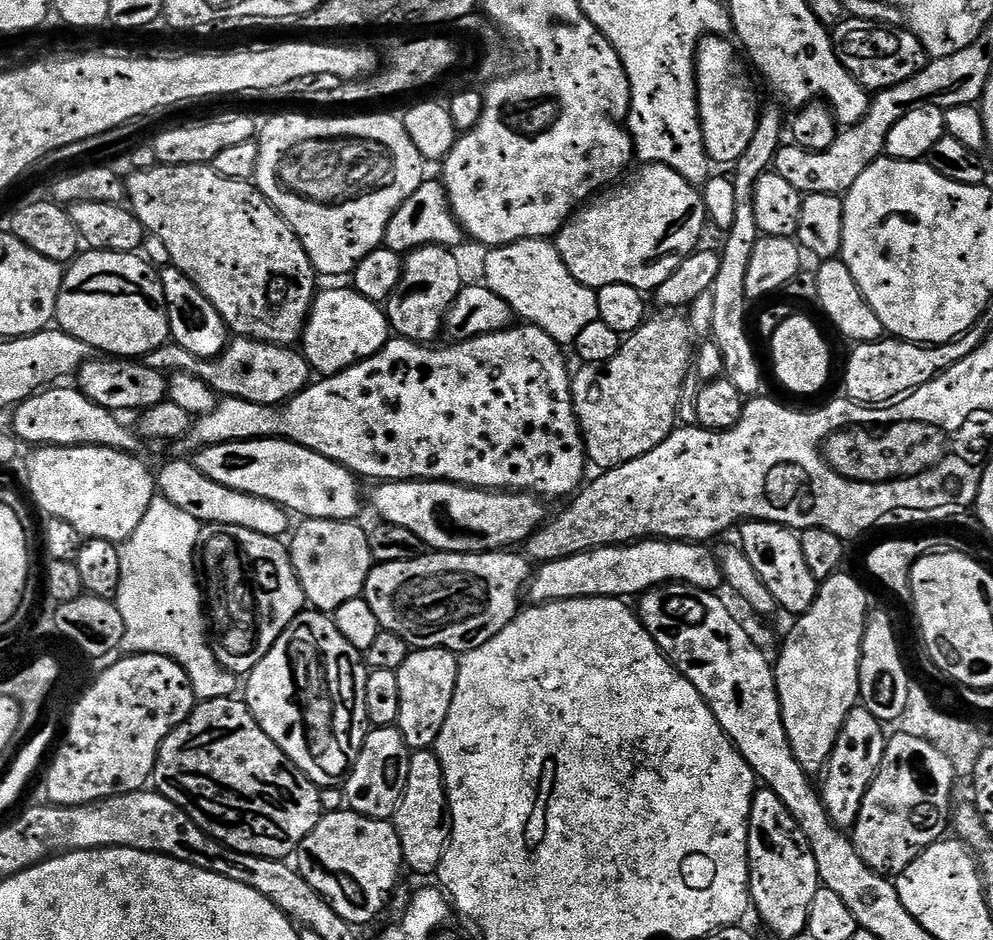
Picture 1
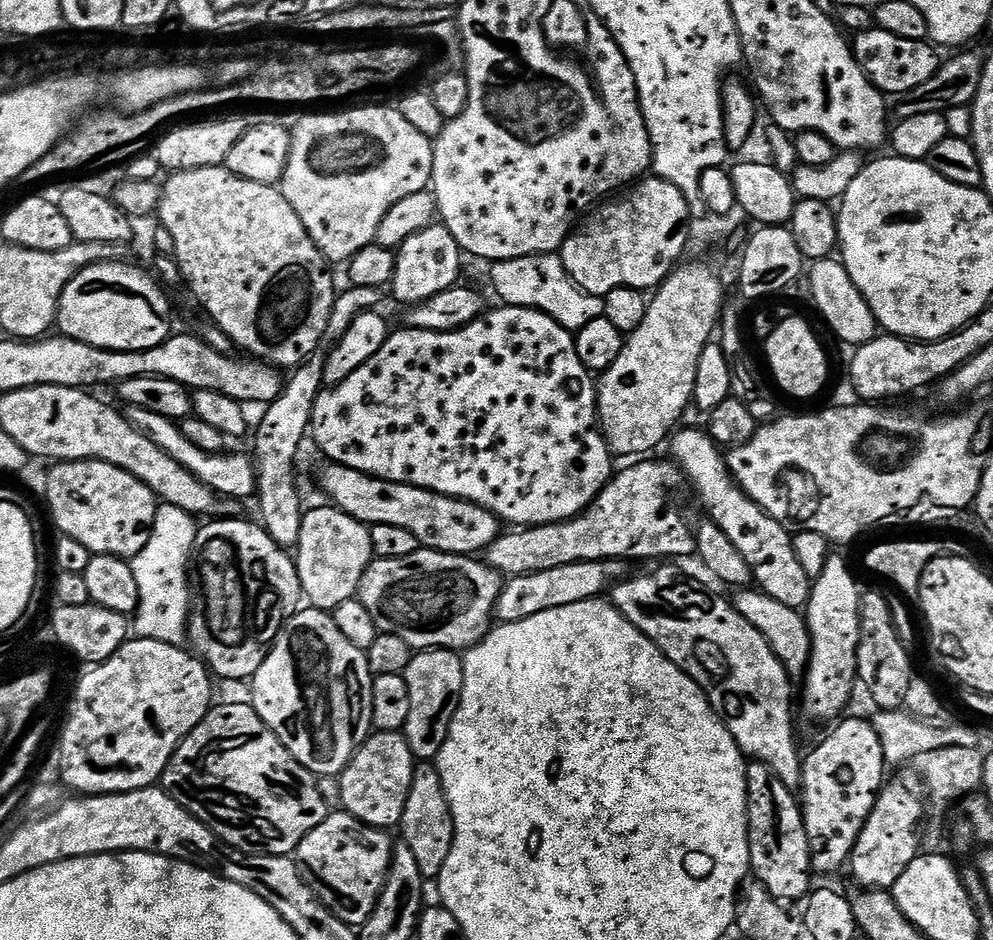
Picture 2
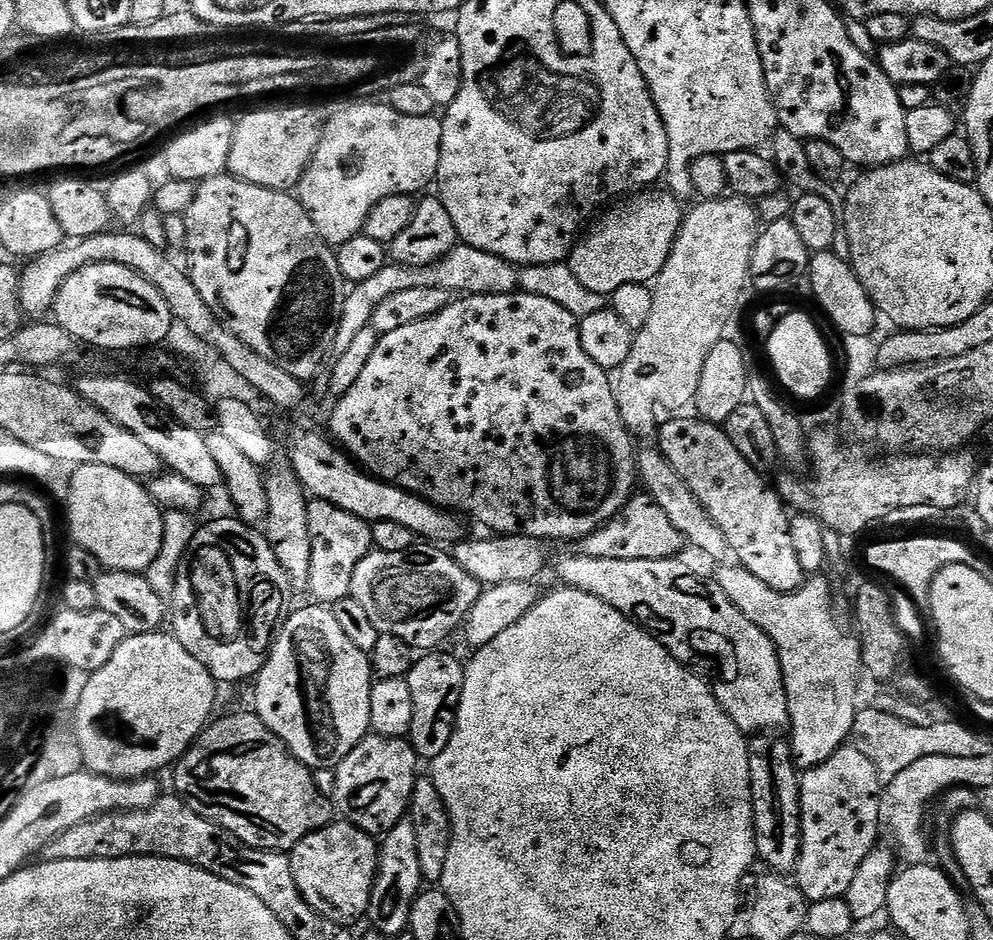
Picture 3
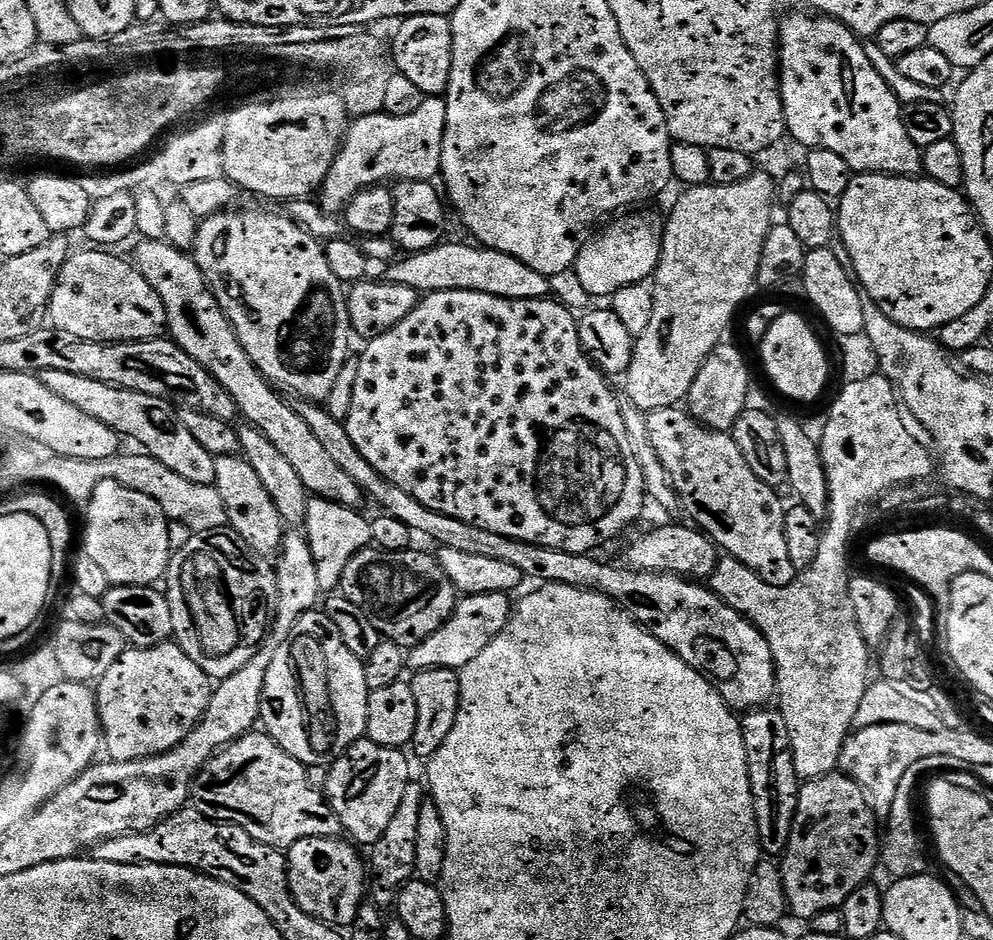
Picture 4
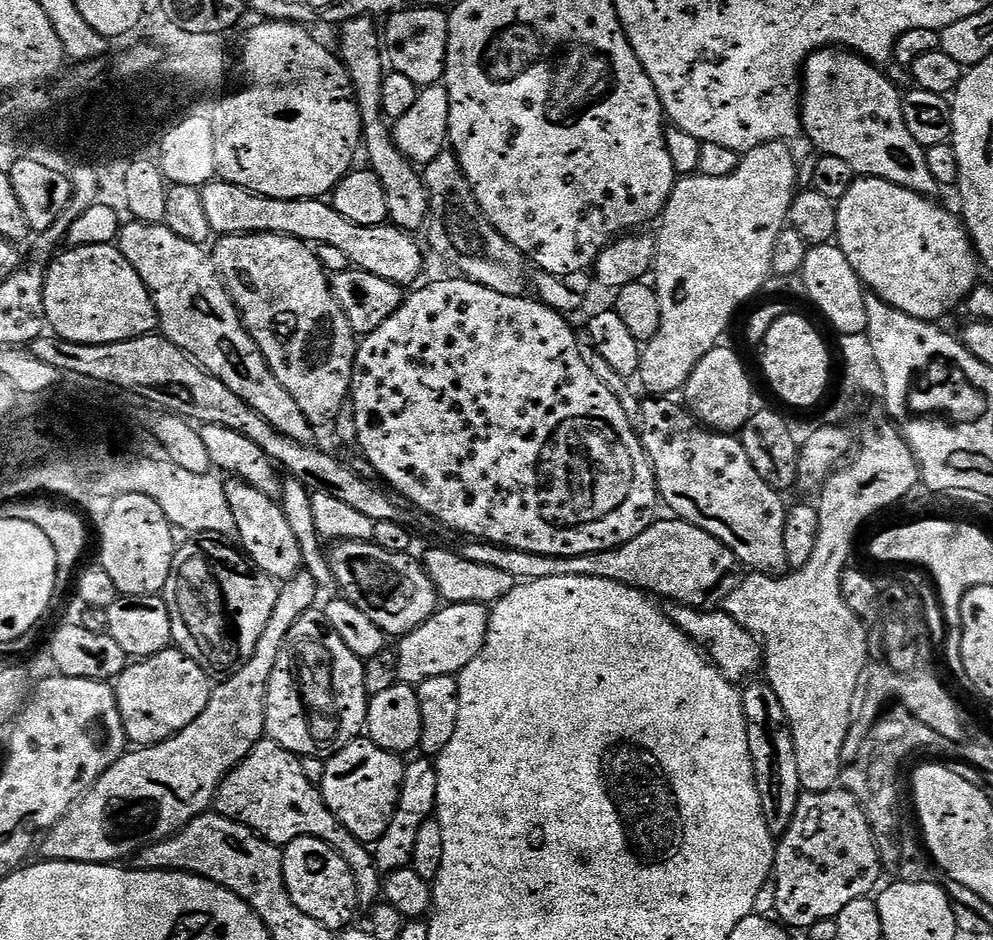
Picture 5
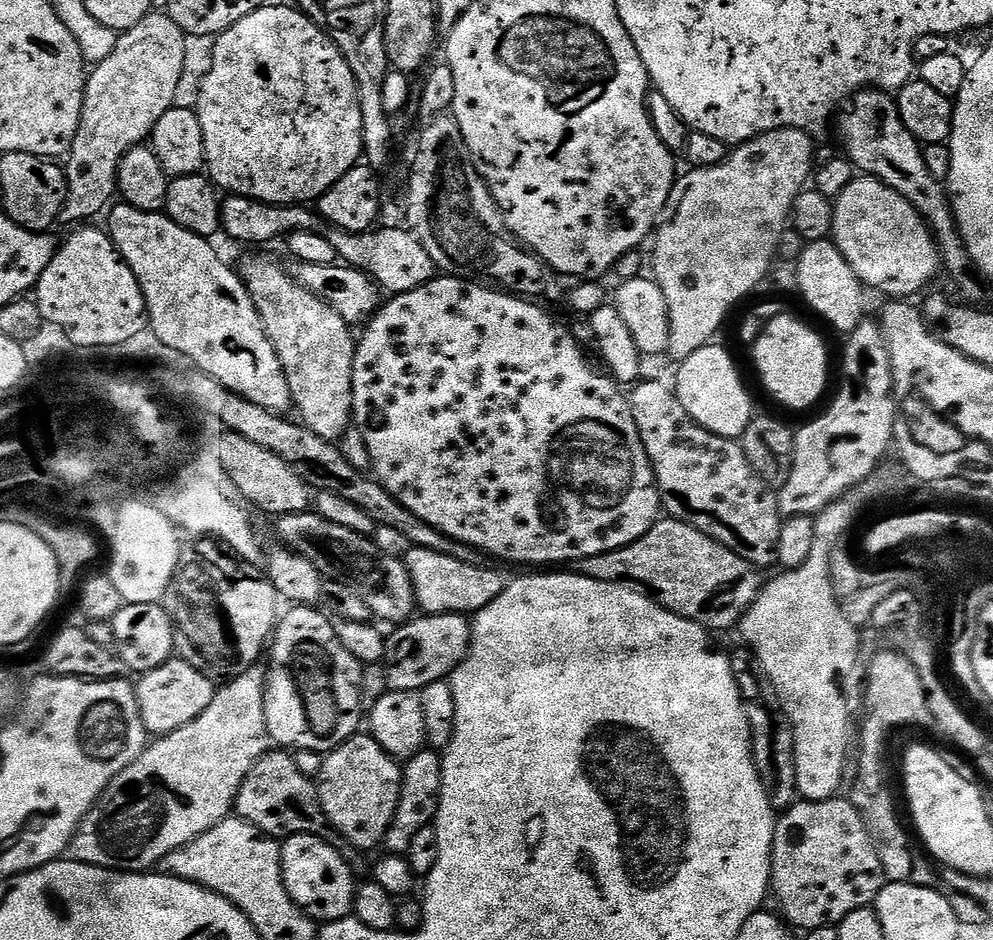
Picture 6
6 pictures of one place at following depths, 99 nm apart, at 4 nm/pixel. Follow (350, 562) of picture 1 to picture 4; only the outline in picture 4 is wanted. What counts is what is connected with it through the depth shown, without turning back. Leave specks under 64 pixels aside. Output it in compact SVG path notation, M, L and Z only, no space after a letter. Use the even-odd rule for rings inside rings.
M309 499L302 531L310 542L310 554L314 554L314 567L318 570L318 586L324 594L339 589L342 574L346 566L350 566L350 558L372 544L369 517L333 500Z

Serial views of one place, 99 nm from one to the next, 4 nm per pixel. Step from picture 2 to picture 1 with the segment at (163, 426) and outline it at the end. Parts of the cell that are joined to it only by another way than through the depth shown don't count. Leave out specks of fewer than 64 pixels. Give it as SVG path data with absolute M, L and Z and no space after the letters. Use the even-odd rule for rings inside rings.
M273 438L215 444L195 453L194 463L206 478L218 482L218 486L230 486L230 490L266 498L289 513L297 512L300 518L355 521L360 512L361 481L356 473L288 440Z

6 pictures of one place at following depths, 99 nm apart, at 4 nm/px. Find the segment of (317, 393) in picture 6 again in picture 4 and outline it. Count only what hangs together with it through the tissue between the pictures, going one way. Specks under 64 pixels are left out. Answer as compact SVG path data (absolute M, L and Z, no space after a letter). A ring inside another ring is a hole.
M248 208L245 212L236 212L237 210L227 210L214 213L210 217L200 220L200 229L196 239L194 249L194 259L197 266L202 270L204 281L208 283L212 293L219 300L220 305L224 307L224 313L228 315L228 320L232 324L232 329L236 332L236 337L242 342L246 354L250 354L250 362L269 380L269 383L285 390L289 388L292 392L297 392L300 400L310 400L313 402L327 402L330 398L330 390L334 390L334 382L338 382L338 374L342 374L342 366L350 359L348 352L348 339L353 339L352 323L348 313L348 293L346 286L330 270L330 262L326 262L324 253L324 244L314 239L302 226L293 222L291 216L280 212L263 212L260 208Z

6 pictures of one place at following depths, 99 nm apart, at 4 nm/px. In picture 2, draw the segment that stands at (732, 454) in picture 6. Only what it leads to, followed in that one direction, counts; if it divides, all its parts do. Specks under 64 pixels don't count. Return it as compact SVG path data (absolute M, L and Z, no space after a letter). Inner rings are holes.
M681 427L671 437L671 444L671 459L678 465L686 480L696 487L696 492L708 511L707 515L719 526L722 534L726 534L726 538L730 538L730 542L738 546L742 558L746 558L746 563L750 565L753 581L760 591L770 598L778 598L782 606L803 609L810 598L814 582L806 574L806 570L802 570L798 557L794 555L793 533L774 518L770 518L770 514L766 514L762 506L755 504L740 489L736 479L728 471L728 462L721 445L703 427Z

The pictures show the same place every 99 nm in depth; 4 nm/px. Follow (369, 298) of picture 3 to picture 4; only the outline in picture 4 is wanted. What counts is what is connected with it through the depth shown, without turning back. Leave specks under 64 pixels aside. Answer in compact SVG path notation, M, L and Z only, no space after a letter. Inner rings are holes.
M449 242L397 259L387 267L386 278L396 285L410 286L421 294L474 290L475 293L492 294L508 300L539 300L551 293L551 279L530 269L524 262L492 248Z

